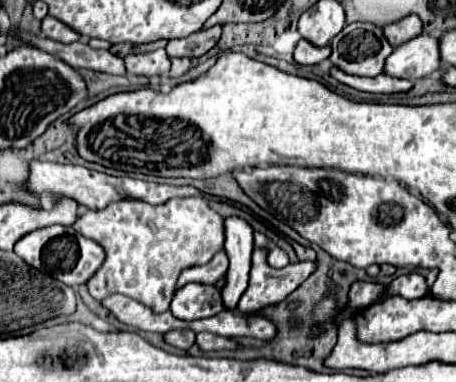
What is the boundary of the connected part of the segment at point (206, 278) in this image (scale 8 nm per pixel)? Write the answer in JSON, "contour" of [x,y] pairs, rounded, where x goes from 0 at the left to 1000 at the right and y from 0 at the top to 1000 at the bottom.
{"contour":[[[482,654],[456,691],[447,696],[430,696],[430,702],[412,702],[395,717],[390,728],[390,749],[404,749],[412,738],[443,738],[443,743],[469,743],[482,728],[491,728],[500,707],[500,675],[496,660]]]}

